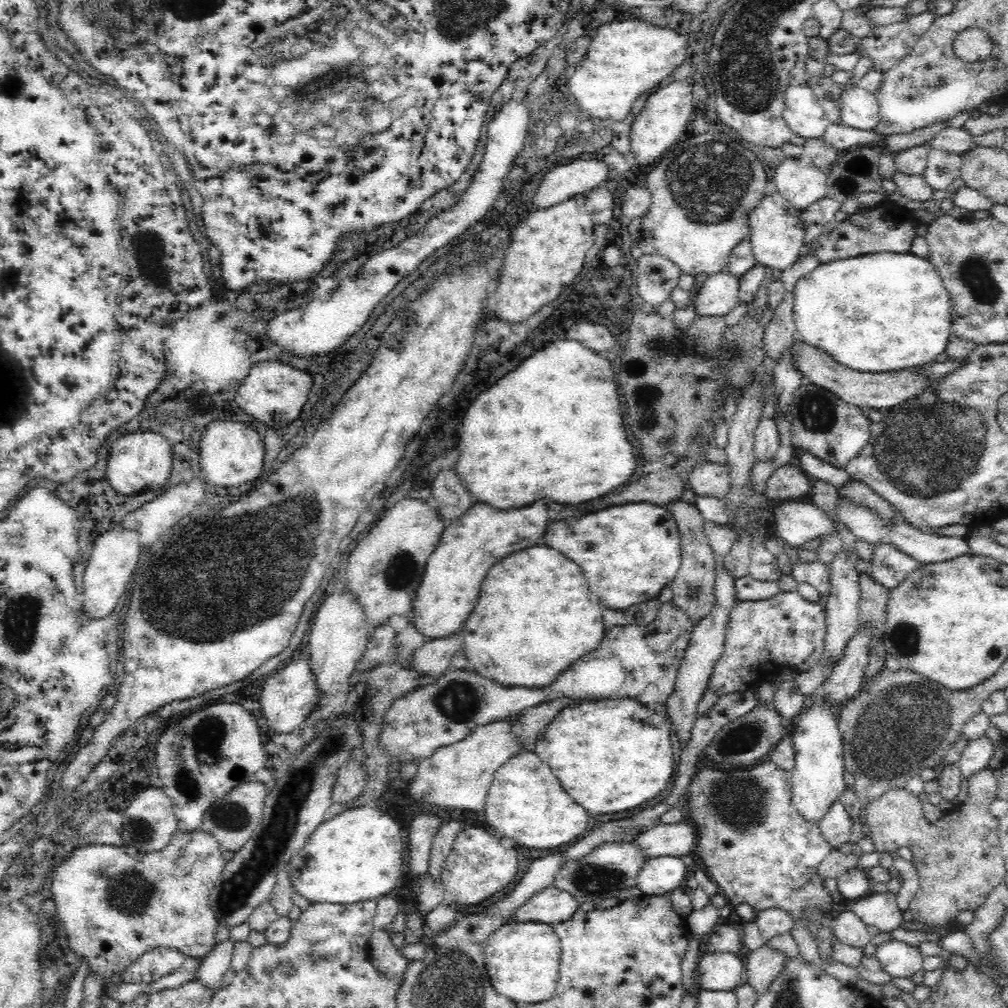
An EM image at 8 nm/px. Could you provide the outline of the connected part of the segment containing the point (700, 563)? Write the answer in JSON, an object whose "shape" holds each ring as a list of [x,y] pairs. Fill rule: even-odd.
{"shape":[[[681,498],[670,501],[666,506],[672,519],[677,523],[677,530],[681,539],[681,565],[676,576],[670,582],[673,590],[673,600],[676,605],[690,617],[694,622],[706,616],[713,605],[714,600],[714,565],[716,556],[712,552],[712,545],[708,543],[707,530],[705,530],[705,519],[695,503],[684,501]]]}

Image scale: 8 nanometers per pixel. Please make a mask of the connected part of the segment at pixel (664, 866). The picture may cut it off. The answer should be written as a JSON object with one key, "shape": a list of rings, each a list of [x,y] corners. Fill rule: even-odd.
{"shape":[[[680,857],[652,858],[644,864],[637,878],[642,895],[660,897],[668,895],[686,882],[691,868]]]}

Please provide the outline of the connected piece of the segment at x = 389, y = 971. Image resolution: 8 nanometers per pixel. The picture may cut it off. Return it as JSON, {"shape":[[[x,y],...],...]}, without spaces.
{"shape":[[[374,929],[369,940],[369,956],[374,968],[388,977],[393,977],[396,973],[406,972],[408,968],[408,958],[405,958],[396,947],[394,947],[392,937],[387,930]]]}

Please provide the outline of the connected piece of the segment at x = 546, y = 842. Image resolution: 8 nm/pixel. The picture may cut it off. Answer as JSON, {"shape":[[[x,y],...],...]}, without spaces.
{"shape":[[[522,750],[496,770],[486,796],[485,818],[497,837],[512,838],[518,846],[548,850],[572,844],[588,832],[588,814],[560,786],[548,764],[534,751]]]}

